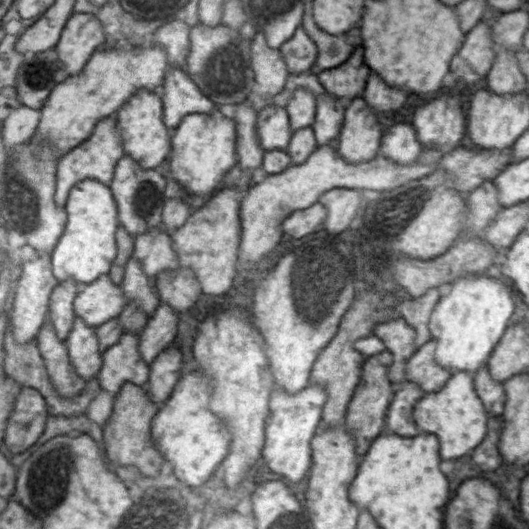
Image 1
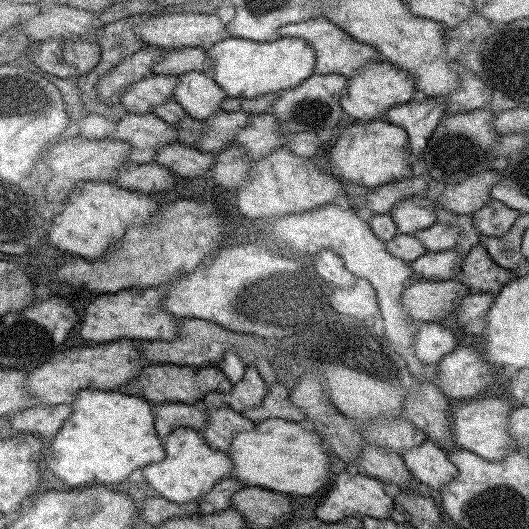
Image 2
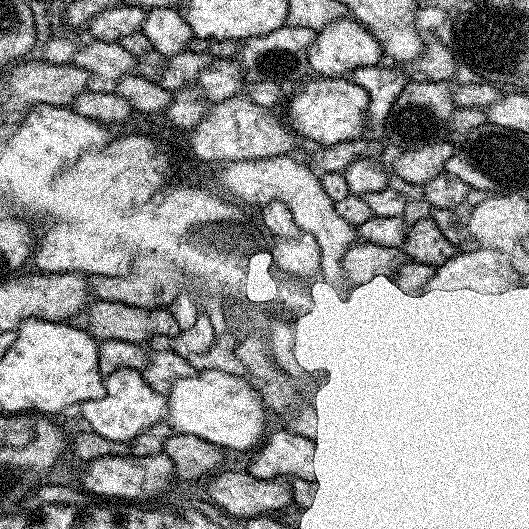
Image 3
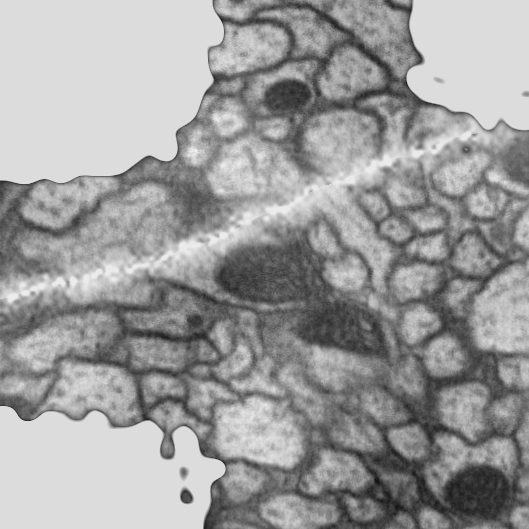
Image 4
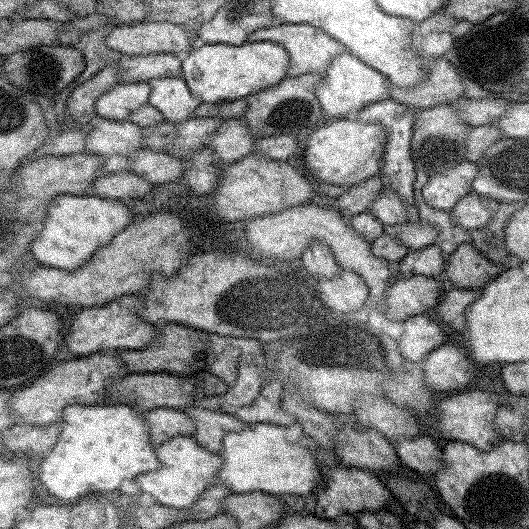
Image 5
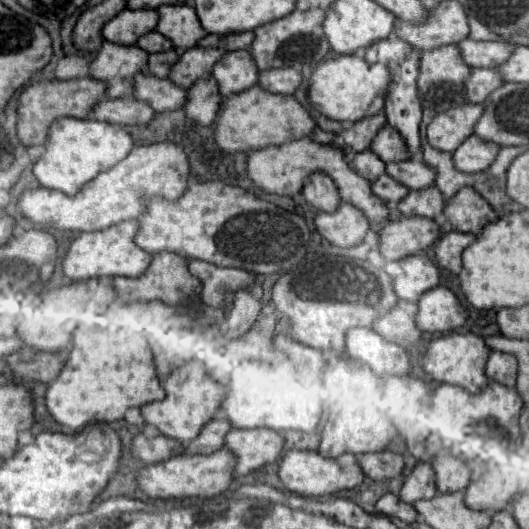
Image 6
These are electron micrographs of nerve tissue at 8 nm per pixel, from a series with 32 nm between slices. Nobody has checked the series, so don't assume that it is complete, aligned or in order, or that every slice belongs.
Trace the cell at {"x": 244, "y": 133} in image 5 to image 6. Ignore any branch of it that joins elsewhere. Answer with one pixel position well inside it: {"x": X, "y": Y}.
{"x": 237, "y": 72}

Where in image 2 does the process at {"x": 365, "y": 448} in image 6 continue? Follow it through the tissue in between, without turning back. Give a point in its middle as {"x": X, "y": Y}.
{"x": 366, "y": 498}

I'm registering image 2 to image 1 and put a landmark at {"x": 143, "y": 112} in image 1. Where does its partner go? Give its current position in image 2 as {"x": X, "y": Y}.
{"x": 395, "y": 86}

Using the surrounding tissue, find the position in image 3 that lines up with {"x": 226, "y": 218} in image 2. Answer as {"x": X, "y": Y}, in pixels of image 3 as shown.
{"x": 182, "y": 158}

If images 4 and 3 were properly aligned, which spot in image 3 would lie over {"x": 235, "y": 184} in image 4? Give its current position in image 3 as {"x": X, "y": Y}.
{"x": 217, "y": 145}

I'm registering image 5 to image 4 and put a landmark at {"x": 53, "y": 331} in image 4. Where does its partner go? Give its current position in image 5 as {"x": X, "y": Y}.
{"x": 59, "y": 379}

